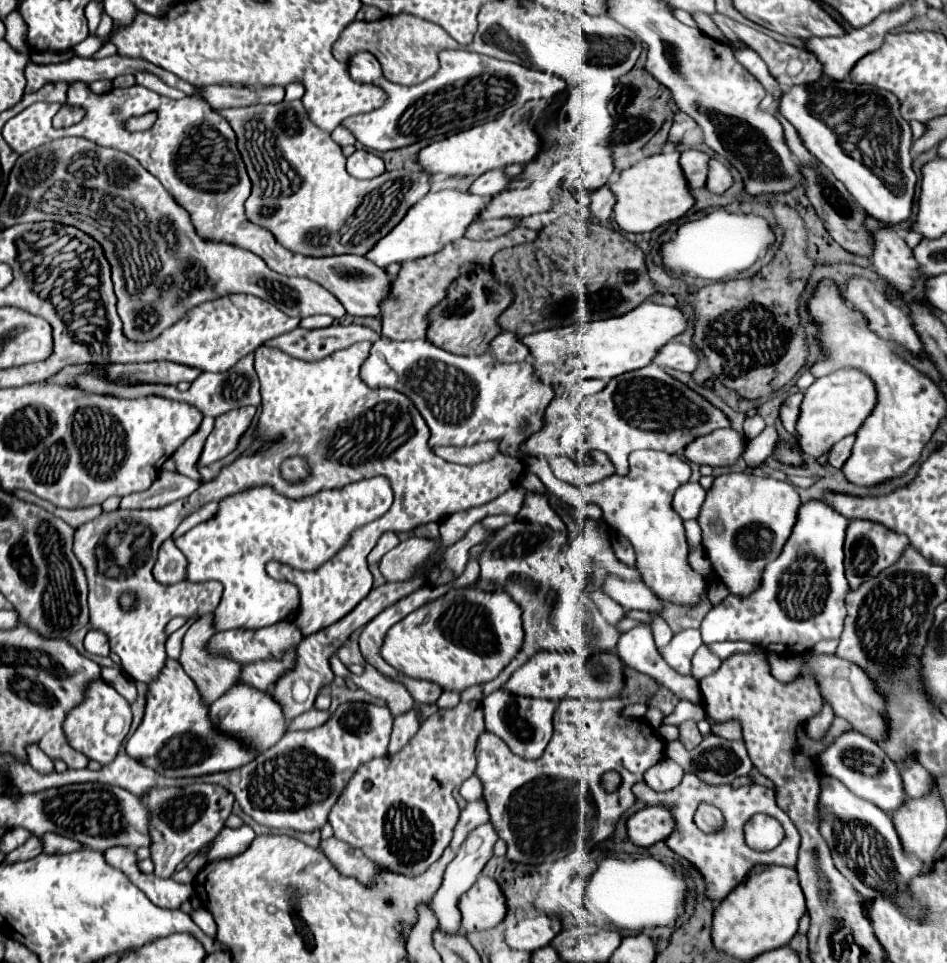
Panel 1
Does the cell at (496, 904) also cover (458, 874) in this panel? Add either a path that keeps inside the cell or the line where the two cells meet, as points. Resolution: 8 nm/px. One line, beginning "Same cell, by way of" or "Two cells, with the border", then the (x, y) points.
Two cells, with the border (459, 932), (461, 921), (459, 910), (460, 897), (474, 885), (481, 874)

